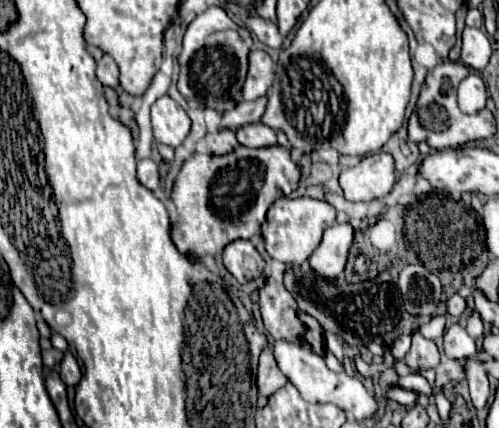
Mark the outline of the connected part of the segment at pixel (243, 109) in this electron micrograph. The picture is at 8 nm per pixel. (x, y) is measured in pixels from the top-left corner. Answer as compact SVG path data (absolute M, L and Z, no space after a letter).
M267 98L263 100L255 100L255 102L239 102L235 110L231 112L225 112L221 116L221 124L219 128L227 128L227 130L237 130L245 124L255 124L261 120L263 112L265 112L265 102Z

